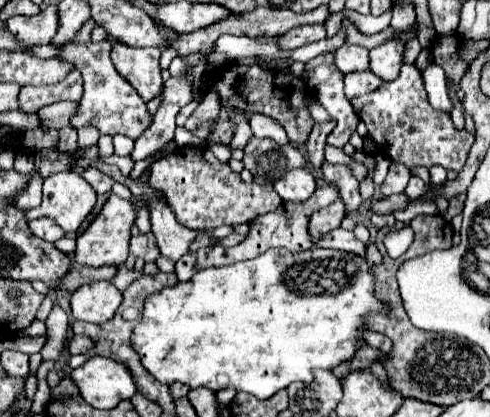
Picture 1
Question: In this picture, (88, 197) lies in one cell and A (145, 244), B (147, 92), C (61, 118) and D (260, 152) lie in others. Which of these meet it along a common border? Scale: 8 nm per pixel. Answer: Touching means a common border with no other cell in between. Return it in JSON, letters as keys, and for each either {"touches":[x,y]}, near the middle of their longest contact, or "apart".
{"A":"apart","B":"apart","C":"apart","D":"apart"}

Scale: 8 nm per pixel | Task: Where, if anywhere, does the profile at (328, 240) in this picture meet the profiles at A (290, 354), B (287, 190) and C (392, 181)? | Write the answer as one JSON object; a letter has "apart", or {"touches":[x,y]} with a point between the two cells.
{"A":{"touches":[340,250]},"B":"apart","C":"apart"}

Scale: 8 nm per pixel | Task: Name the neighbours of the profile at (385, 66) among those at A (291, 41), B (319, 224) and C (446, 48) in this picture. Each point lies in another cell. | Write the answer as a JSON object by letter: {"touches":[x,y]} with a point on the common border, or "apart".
{"A":"apart","B":"apart","C":"apart"}

